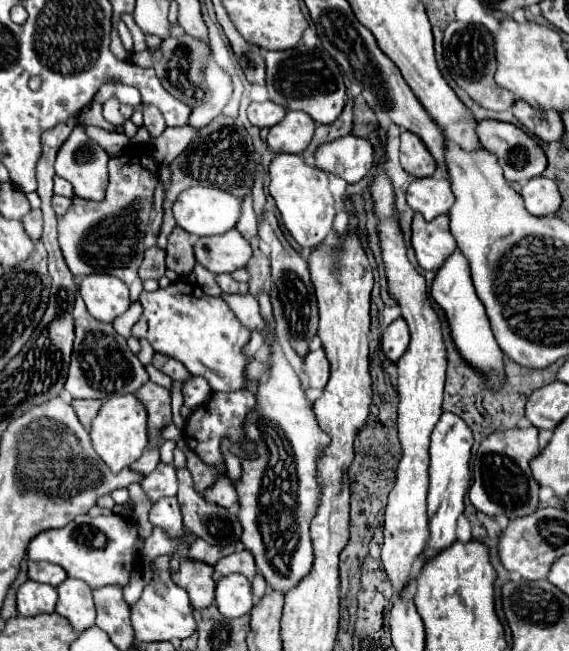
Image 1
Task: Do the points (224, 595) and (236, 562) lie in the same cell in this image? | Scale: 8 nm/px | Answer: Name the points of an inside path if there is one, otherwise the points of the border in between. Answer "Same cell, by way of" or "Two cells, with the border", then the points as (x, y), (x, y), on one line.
Two cells, with the border (216, 582), (219, 582), (223, 577), (228, 577), (235, 573), (238, 573), (240, 576), (245, 576), (251, 582)

